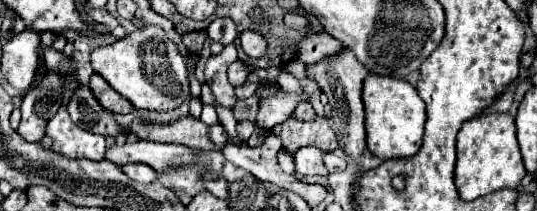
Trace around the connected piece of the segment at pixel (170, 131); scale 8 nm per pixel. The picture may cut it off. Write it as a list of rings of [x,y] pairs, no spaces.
[[[190,115],[174,121],[172,125],[134,125],[132,129],[138,139],[144,141],[156,141],[156,143],[178,143],[190,149],[202,149],[202,151],[222,151],[228,135],[224,127],[214,125],[208,127],[198,119],[192,119]]]

